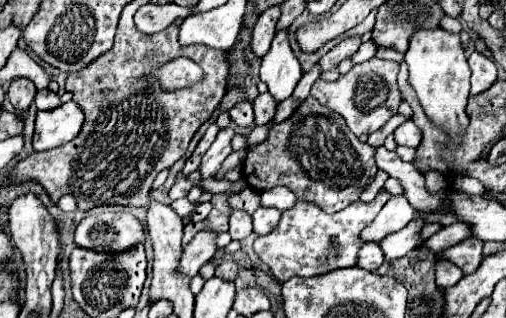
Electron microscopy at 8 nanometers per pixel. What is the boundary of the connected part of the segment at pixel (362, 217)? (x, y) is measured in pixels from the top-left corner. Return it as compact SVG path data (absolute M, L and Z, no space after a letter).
M389 177L384 186L384 192L377 194L373 202L353 202L341 212L327 214L317 204L307 200L297 200L295 206L283 210L277 228L265 236L255 238L255 252L261 262L269 268L269 272L279 278L281 282L289 280L291 276L317 276L337 268L349 268L357 264L357 254L363 246L361 230L367 228L377 212L383 208L387 198L391 195L403 194L403 188L398 180Z

